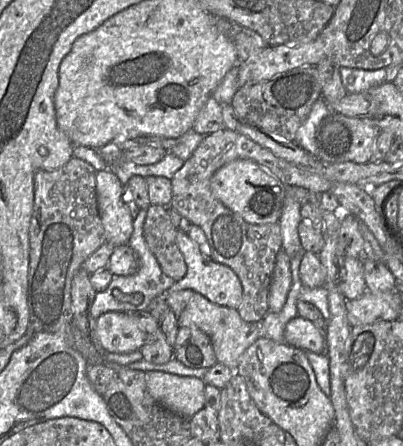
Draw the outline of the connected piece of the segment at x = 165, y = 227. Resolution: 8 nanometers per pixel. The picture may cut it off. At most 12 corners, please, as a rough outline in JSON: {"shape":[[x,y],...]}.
{"shape":[[149,205],[143,235],[162,272],[186,274],[168,207]]}

